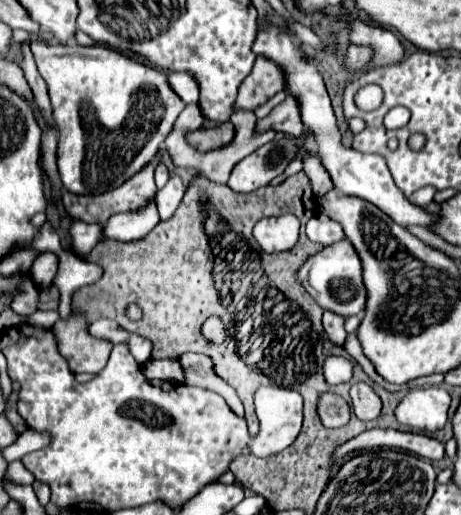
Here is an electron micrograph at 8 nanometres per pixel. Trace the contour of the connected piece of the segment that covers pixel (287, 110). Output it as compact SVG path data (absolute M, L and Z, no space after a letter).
M288 95L286 101L282 101L278 107L274 107L268 117L258 119L256 133L268 131L268 127L300 139L304 135L304 125L300 123L300 113L296 111L296 99L292 99Z

